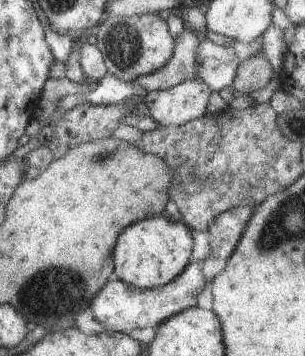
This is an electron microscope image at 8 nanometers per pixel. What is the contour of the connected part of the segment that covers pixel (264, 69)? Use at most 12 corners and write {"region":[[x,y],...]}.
{"region":[[265,55],[238,65],[228,88],[236,95],[264,88],[274,68]]}

